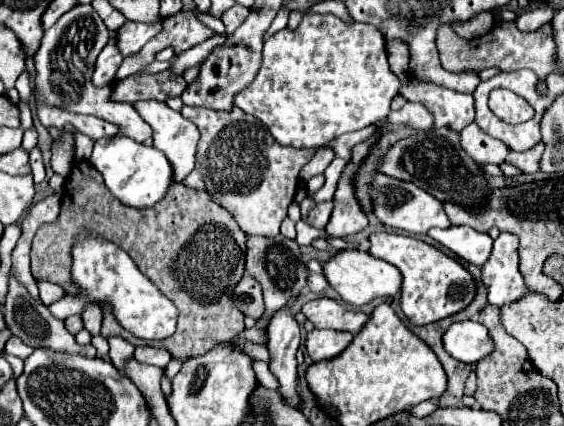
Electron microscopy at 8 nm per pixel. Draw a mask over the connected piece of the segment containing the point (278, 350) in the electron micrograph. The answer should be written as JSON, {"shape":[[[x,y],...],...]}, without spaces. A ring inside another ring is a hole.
{"shape":[[[291,298],[281,310],[277,310],[271,316],[269,322],[269,342],[267,348],[271,352],[271,372],[279,378],[281,388],[279,394],[287,398],[289,406],[297,406],[299,398],[295,392],[297,386],[297,360],[295,352],[301,346],[301,324],[295,320],[291,314],[291,306],[295,304],[297,298]]]}

